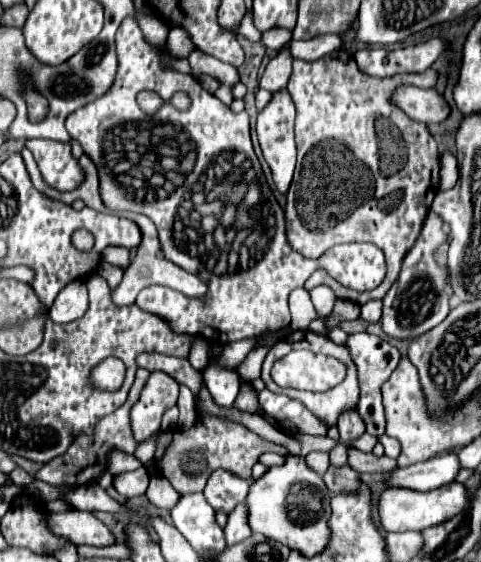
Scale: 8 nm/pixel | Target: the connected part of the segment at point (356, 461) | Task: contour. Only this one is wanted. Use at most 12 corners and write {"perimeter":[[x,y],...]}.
{"perimeter":[[351,449],[348,464],[359,473],[387,473],[397,461]]}

